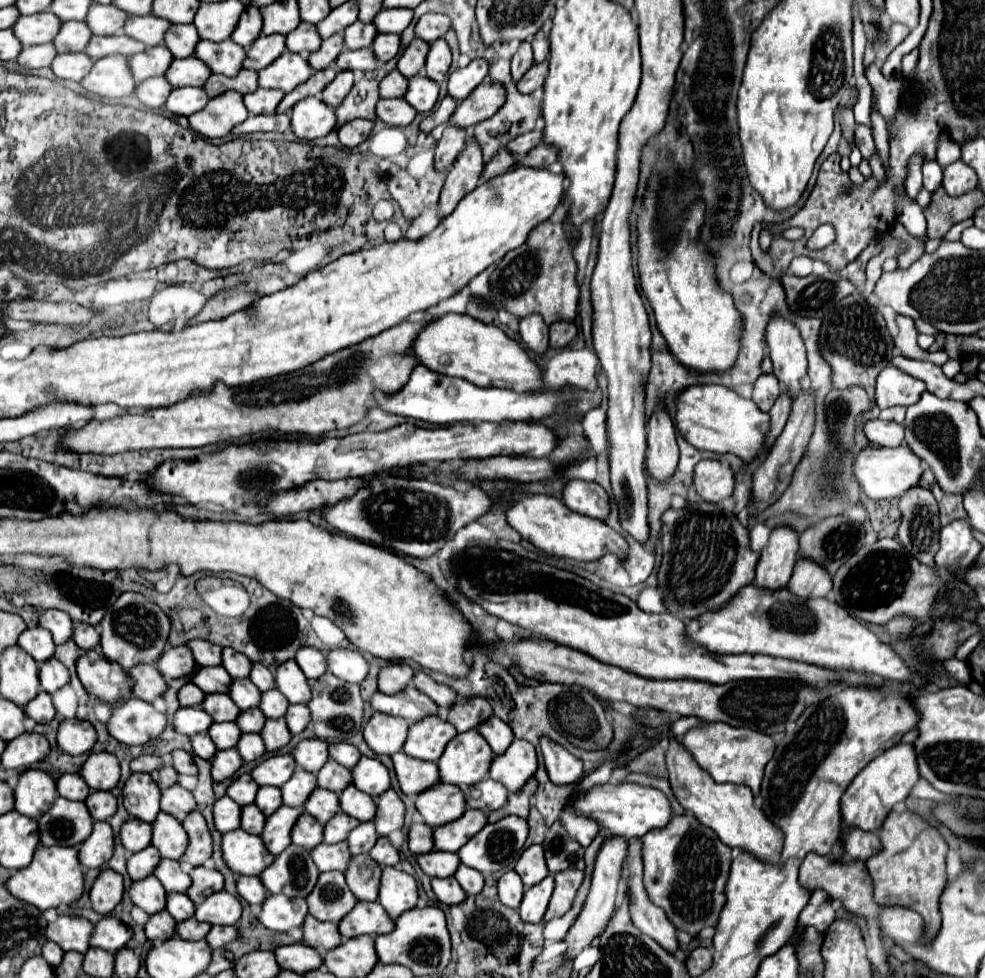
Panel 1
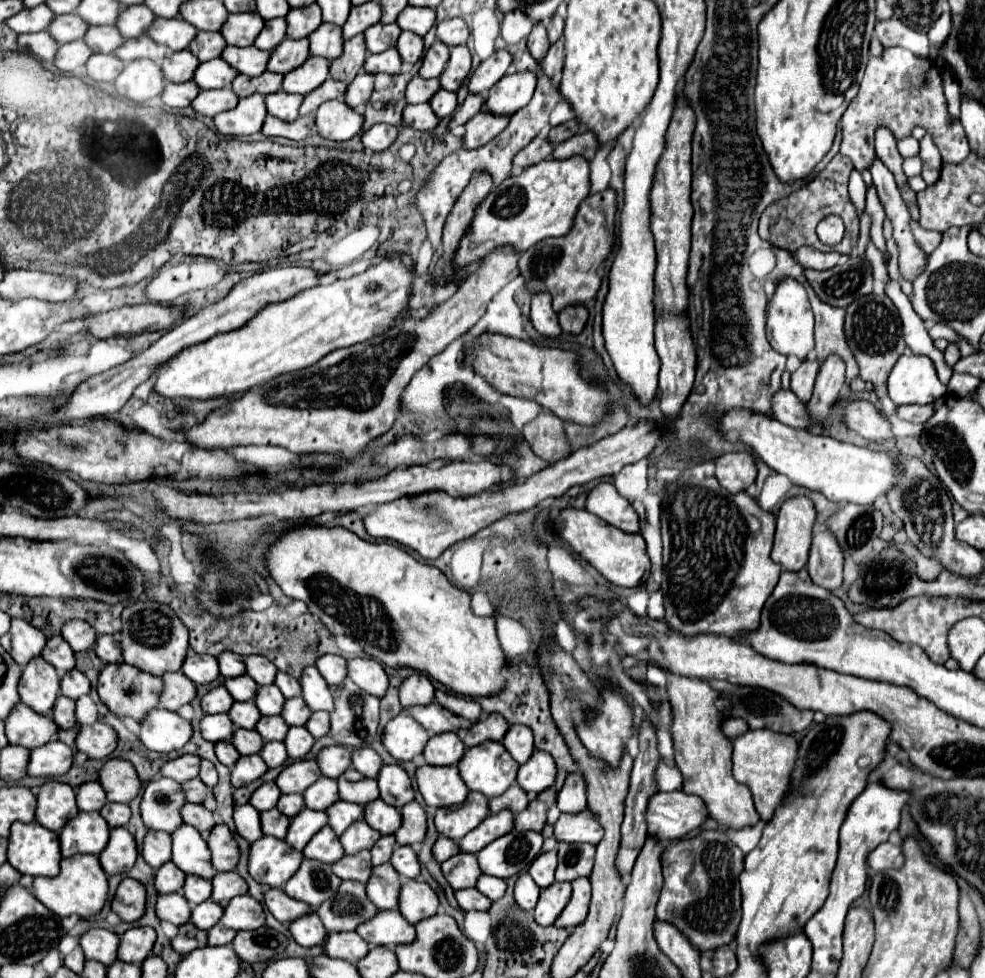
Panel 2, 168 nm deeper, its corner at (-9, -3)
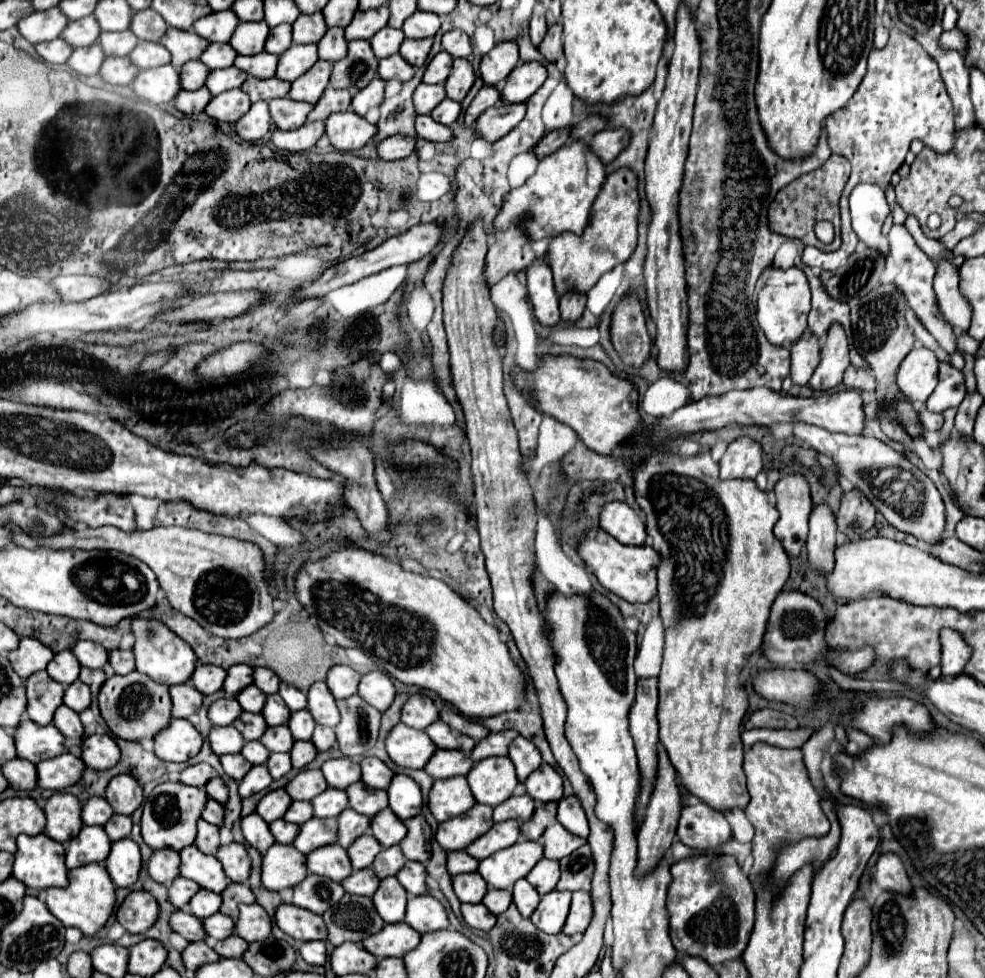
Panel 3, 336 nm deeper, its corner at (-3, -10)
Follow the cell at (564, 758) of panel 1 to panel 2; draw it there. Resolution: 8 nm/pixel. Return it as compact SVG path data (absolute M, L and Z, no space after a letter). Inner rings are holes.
M574 772L568 774L560 794L558 794L558 808L560 812L580 812L586 808L586 782L582 774Z

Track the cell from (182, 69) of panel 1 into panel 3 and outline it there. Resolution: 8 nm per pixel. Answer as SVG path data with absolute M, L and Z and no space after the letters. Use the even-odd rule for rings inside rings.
M228 67L228 69L216 69L208 75L208 81L206 81L206 87L210 89L212 95L220 95L224 91L230 91L230 89L236 89L236 87L242 87L242 83L246 81L246 73L236 69L236 67Z

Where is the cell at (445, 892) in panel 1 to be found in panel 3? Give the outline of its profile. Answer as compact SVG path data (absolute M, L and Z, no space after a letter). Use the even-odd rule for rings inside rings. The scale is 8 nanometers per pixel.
M464 903L462 905L462 915L464 915L464 921L470 927L480 929L480 931L490 931L496 925L496 915L492 915L482 903L478 903L478 905Z

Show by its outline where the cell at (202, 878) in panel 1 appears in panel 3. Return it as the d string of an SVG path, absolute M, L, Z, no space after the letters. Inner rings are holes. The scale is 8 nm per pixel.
M230 883L228 889L222 893L222 913L224 915L230 915L232 919L238 917L238 905L240 903L254 903L256 897L254 893L250 891L248 885L242 885L242 883Z

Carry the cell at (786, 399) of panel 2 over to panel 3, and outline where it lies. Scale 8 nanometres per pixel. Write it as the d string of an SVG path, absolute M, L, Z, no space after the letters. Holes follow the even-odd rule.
M794 423L794 437L802 443L808 443L820 455L832 457L832 463L840 469L840 475L848 479L856 489L860 489L896 529L918 537L926 545L936 543L944 537L942 497L934 483L922 471L918 471L918 467L912 465L904 453L890 449L884 441L876 437L830 433L806 423ZM886 467L898 467L900 471L894 473Z

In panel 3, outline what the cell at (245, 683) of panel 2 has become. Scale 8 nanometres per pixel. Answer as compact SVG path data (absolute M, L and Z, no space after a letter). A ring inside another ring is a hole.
M250 685L248 689L240 691L236 699L240 701L240 705L242 705L242 709L244 709L244 711L260 713L260 709L264 707L264 697L266 697L266 695L262 695L262 693L260 693L260 689L256 689L256 685Z

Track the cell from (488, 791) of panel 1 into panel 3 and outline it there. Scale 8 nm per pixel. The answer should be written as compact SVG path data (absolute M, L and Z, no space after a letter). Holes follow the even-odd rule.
M528 795L522 797L510 797L508 801L500 803L498 807L494 807L494 821L508 821L508 819L516 819L516 821L528 821L532 817L536 809L536 801Z

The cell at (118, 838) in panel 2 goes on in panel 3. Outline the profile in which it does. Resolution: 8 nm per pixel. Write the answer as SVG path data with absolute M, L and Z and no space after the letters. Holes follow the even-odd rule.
M130 837L112 843L112 851L106 859L106 869L116 887L134 885L138 881L140 867L142 867L142 855L138 845Z

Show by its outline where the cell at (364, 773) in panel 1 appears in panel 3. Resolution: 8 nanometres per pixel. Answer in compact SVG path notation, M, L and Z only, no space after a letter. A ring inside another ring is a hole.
M394 775L392 783L386 791L388 791L388 797L390 797L390 809L402 821L406 821L408 817L420 815L422 805L424 805L424 797L422 797L420 785L412 777Z

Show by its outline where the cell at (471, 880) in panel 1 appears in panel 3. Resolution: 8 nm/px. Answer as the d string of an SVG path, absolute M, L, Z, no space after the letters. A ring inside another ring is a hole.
M490 889L482 901L494 915L504 913L504 909L508 909L508 905L512 903L512 893L510 891L500 891L500 889Z

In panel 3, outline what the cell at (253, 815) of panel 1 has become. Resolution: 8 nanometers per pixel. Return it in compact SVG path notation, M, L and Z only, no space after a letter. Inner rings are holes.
M278 819L278 821L270 823L270 831L272 831L272 835L276 837L278 843L292 843L296 839L296 833L300 831L300 825Z

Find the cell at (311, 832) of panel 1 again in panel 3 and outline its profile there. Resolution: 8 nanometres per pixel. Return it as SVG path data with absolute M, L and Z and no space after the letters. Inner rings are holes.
M326 845L320 849L314 849L312 853L306 855L306 865L310 873L324 875L332 881L344 881L352 873L350 857L344 847L340 845Z

